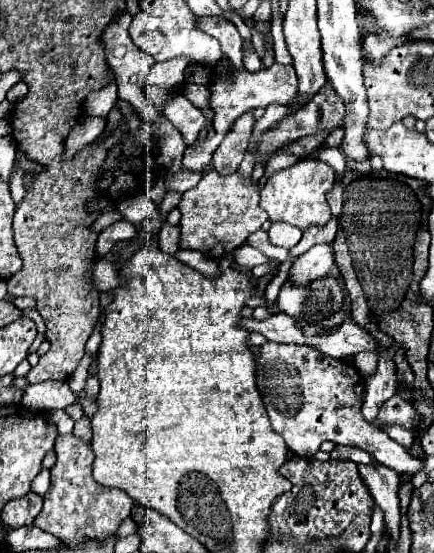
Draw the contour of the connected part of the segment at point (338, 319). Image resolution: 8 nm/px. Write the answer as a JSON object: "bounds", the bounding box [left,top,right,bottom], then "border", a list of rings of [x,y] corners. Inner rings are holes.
{"bounds":[276,274,350,336],"border":[[[328,274],[328,276],[324,276],[324,280],[314,280],[308,290],[294,288],[286,280],[276,298],[276,306],[280,312],[296,316],[296,324],[300,324],[300,330],[304,332],[304,336],[314,336],[320,332],[336,330],[348,318],[350,300],[348,300],[348,294],[344,294],[344,290],[340,288],[336,276]]]}

